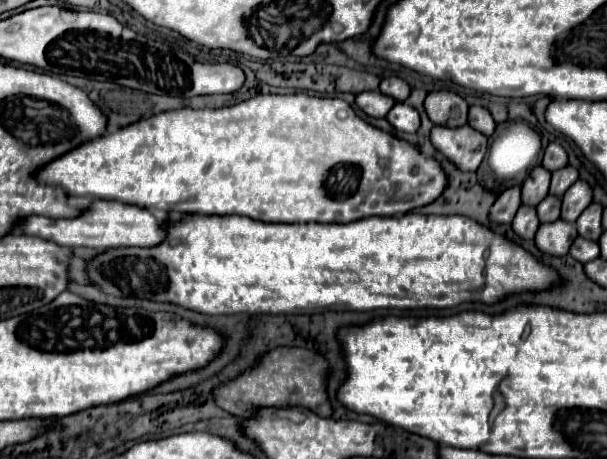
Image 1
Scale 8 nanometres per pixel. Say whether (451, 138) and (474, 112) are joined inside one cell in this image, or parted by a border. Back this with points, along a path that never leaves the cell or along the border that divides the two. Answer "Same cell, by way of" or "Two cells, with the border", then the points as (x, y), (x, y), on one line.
Two cells, with the border (468, 124), (473, 129), (475, 129), (476, 132), (479, 131), (479, 133), (482, 133), (483, 135), (485, 135), (485, 137), (488, 137), (490, 140)

